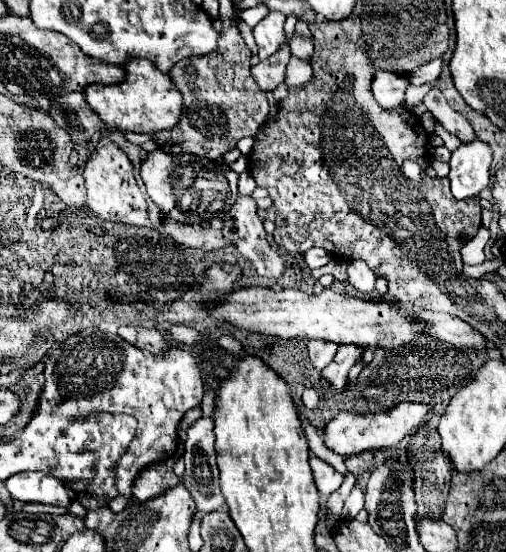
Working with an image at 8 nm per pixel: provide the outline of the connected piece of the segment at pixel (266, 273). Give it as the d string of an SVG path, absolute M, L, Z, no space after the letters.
M237 197L235 205L231 207L231 211L225 215L223 219L223 237L227 241L231 241L239 253L253 263L255 271L261 275L261 277L267 277L267 279L279 279L283 277L285 269L287 269L287 261L275 253L265 237L265 229L263 229L263 219L257 215L257 205L255 205L255 199L253 197Z

